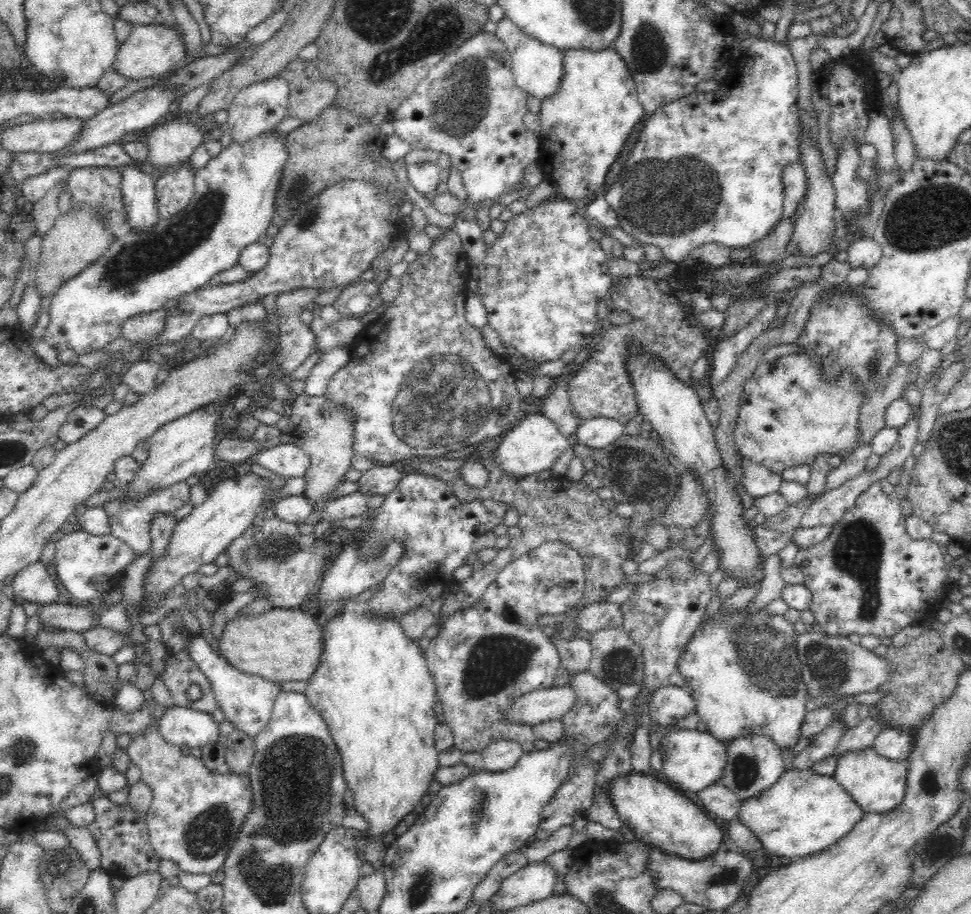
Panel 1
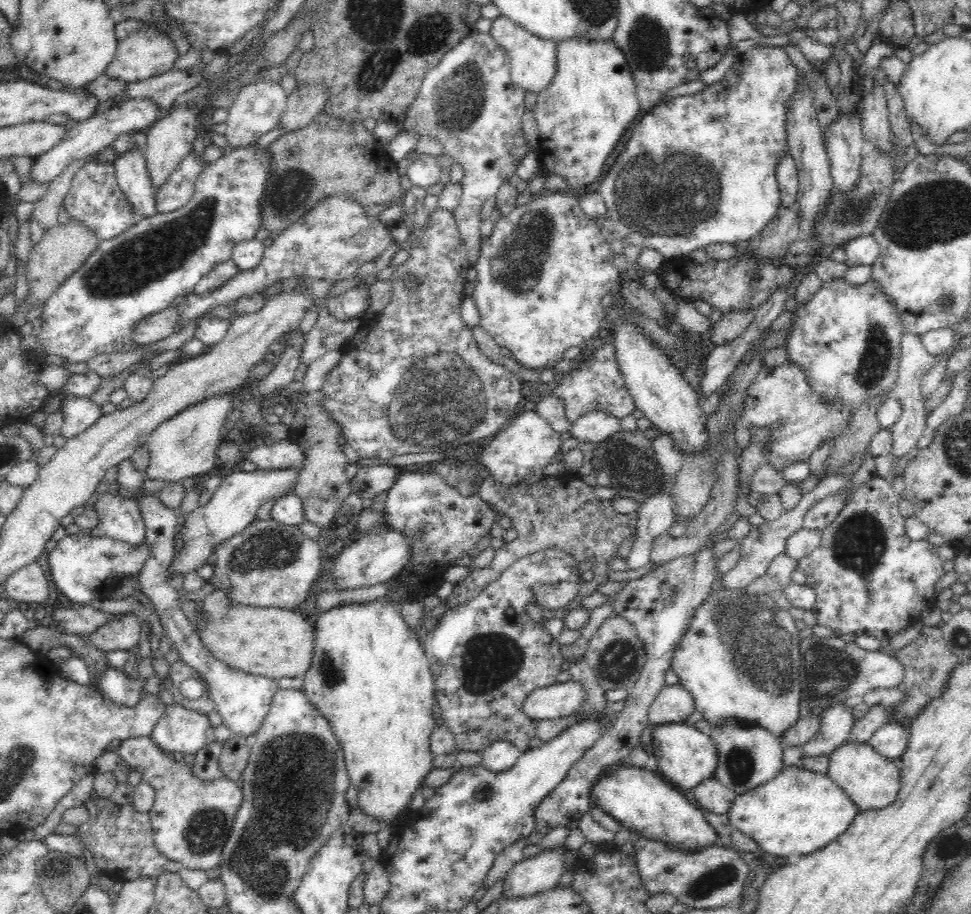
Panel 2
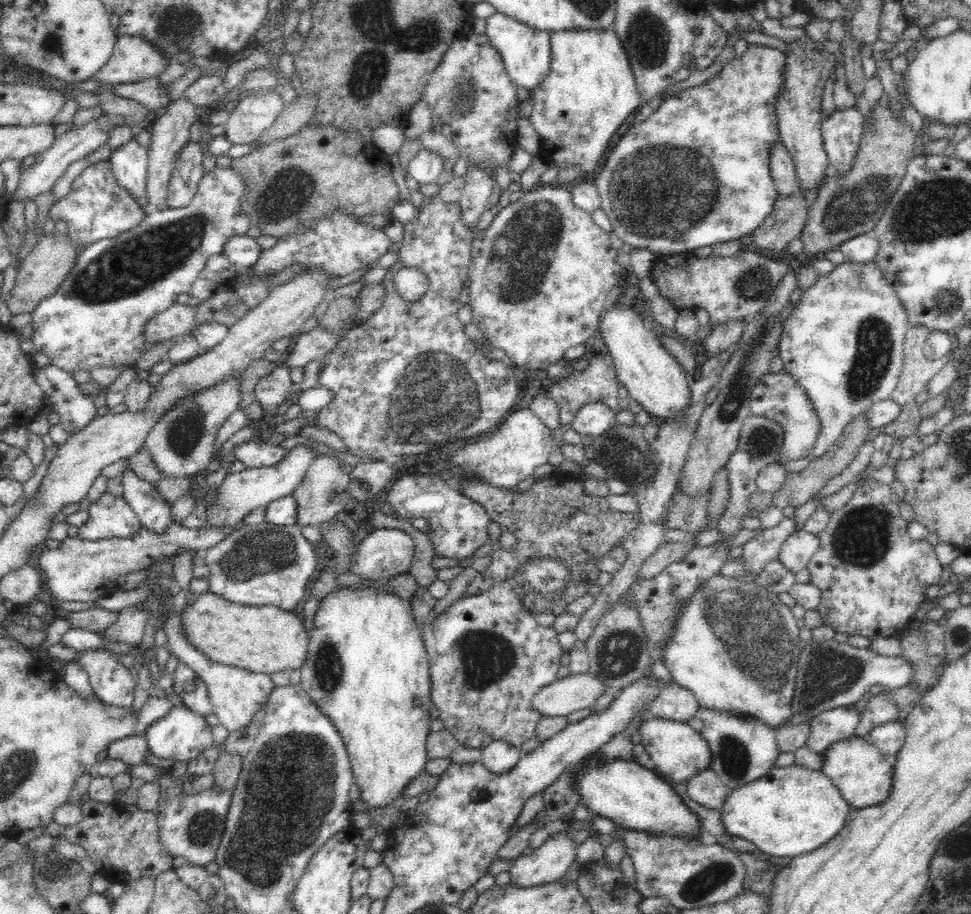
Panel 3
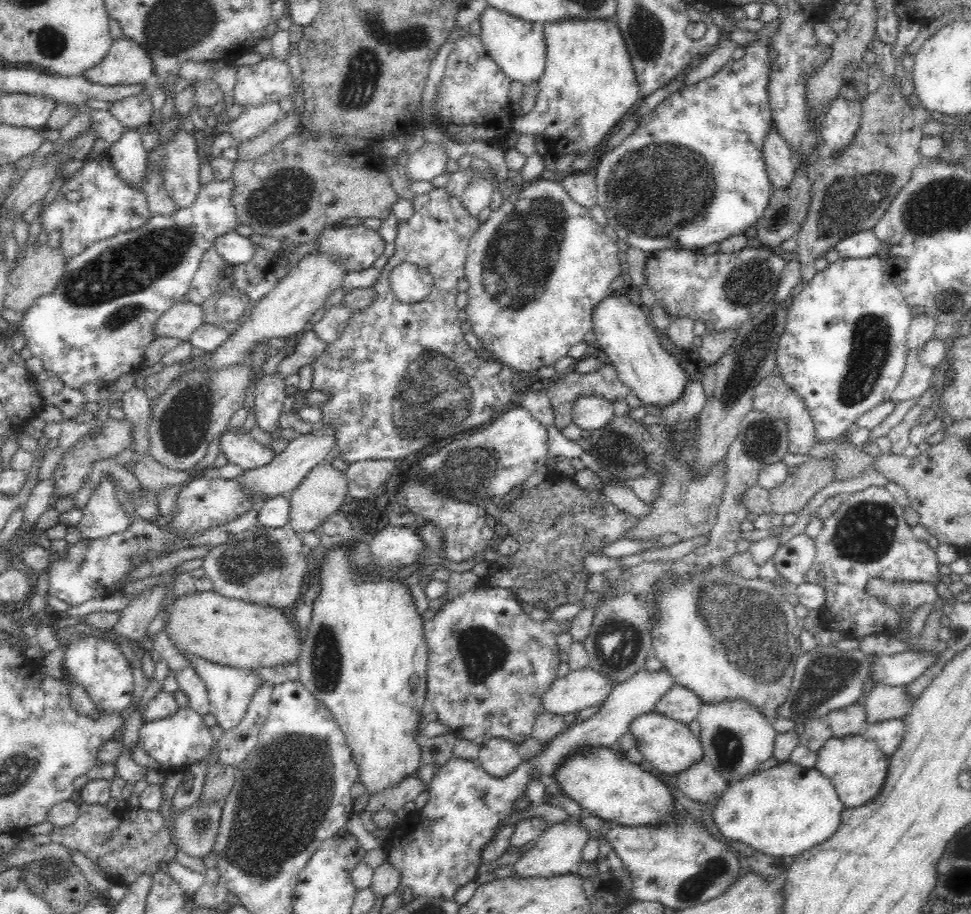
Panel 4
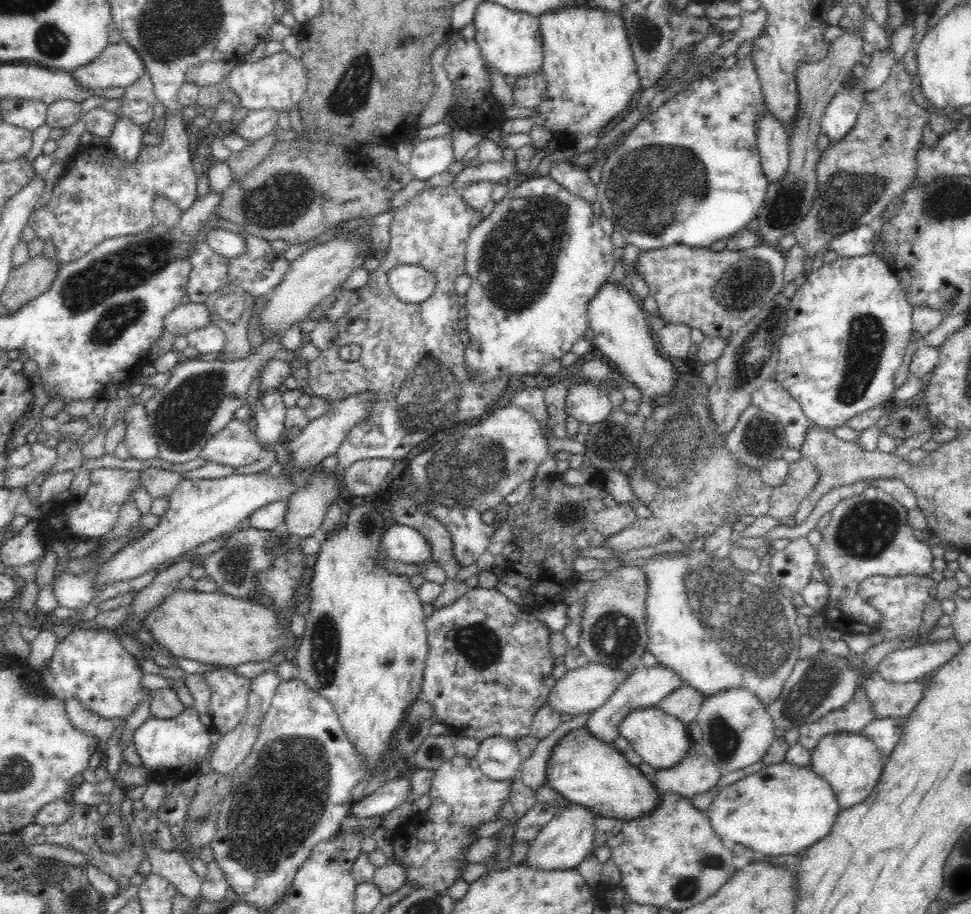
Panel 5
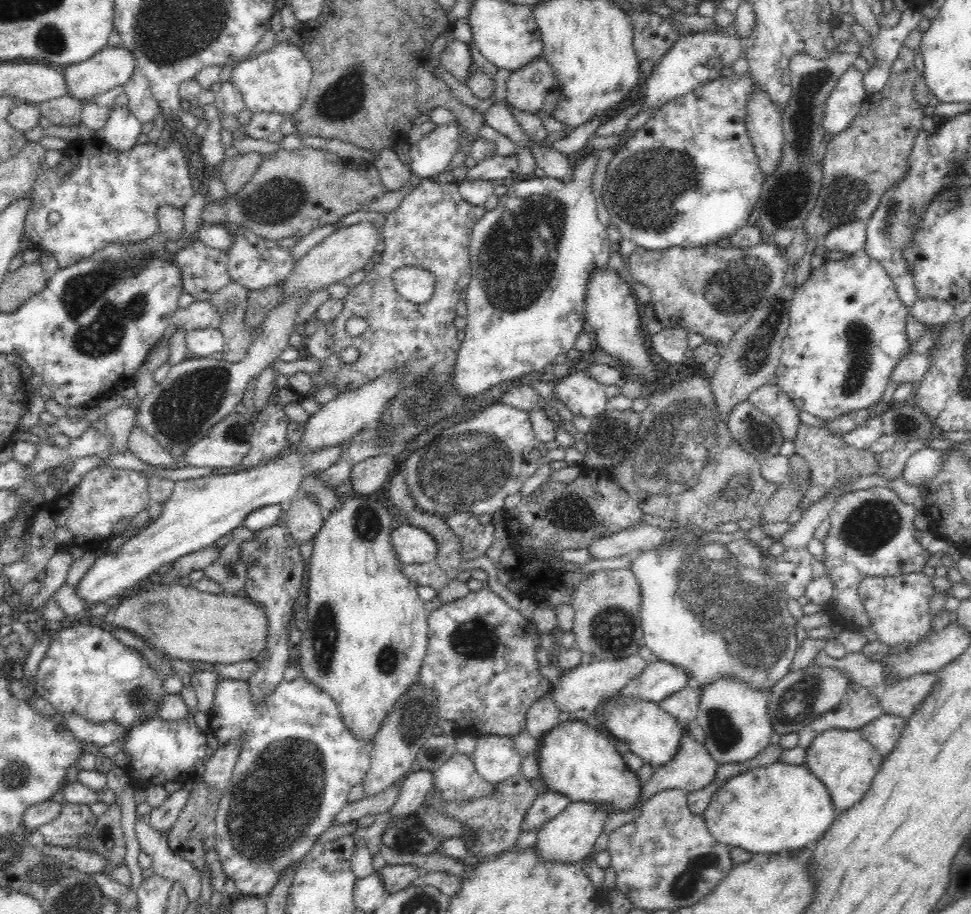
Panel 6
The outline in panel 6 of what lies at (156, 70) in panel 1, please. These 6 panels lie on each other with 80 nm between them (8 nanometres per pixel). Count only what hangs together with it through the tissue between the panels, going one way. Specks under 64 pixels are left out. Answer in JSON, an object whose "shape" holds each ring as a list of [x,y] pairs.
{"shape":[[[124,46],[104,47],[94,56],[61,68],[68,96],[91,100],[119,84],[126,84],[136,70],[132,53]]]}

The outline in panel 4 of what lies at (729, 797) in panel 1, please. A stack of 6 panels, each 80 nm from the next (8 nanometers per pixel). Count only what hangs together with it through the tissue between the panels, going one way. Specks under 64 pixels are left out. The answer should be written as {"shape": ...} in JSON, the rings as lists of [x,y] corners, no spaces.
{"shape":[[[704,758],[694,764],[690,764],[686,770],[678,774],[667,775],[672,791],[679,790],[696,802],[710,802],[716,800],[724,790],[728,788],[728,783],[720,773],[708,763]]]}

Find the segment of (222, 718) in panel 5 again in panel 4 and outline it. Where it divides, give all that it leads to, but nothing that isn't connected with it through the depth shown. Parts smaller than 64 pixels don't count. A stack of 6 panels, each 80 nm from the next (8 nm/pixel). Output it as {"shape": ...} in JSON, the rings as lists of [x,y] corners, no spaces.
{"shape":[[[186,654],[185,657],[193,664],[193,668],[207,686],[211,706],[209,713],[216,717],[216,724],[224,731],[238,726],[246,714],[250,698],[254,696],[254,690],[258,686],[262,686],[262,679],[258,675],[254,675],[250,669],[232,668],[211,663],[192,654]]]}

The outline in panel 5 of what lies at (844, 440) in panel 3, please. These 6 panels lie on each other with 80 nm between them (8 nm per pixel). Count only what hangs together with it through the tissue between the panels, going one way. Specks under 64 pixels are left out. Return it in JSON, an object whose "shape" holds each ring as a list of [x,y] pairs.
{"shape":[[[800,458],[789,462],[789,474],[783,484],[772,487],[767,514],[777,521],[792,518],[808,492],[814,488],[819,475],[810,461]]]}

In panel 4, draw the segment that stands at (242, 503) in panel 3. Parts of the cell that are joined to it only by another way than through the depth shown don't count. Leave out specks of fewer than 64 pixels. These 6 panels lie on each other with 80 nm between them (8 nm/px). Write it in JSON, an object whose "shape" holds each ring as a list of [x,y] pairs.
{"shape":[[[316,424],[310,432],[297,435],[296,438],[290,439],[286,448],[275,456],[265,466],[256,469],[249,469],[240,476],[240,483],[253,494],[259,496],[289,496],[301,483],[302,480],[322,461],[330,457],[330,452],[337,446],[337,436],[335,426],[331,424]]]}

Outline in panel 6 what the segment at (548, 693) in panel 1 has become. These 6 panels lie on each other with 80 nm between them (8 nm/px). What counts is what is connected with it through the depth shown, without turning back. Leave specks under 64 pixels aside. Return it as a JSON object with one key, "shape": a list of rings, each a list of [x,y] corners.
{"shape":[[[639,653],[616,658],[616,660],[596,660],[589,664],[578,665],[565,674],[553,687],[553,699],[560,712],[567,712],[571,718],[582,720],[590,726],[596,727],[597,720],[594,718],[594,708],[604,702],[606,698],[614,696],[630,682],[643,672],[648,660],[640,657]]]}

